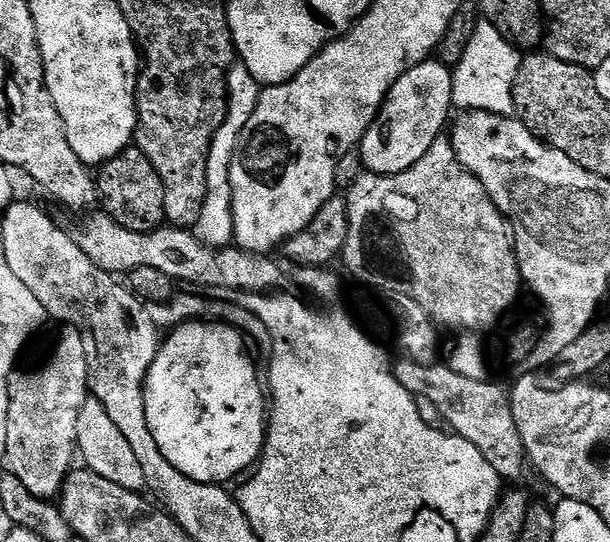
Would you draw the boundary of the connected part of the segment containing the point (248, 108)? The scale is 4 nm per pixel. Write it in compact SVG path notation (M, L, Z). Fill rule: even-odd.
M241 64L230 69L226 77L226 115L224 124L216 132L208 152L208 188L204 208L200 212L200 220L192 227L199 240L209 246L226 248L234 242L234 213L232 212L232 164L238 152L238 141L248 128L248 120L252 120L252 112L256 112L256 104L260 93L260 83L254 79L252 72Z

